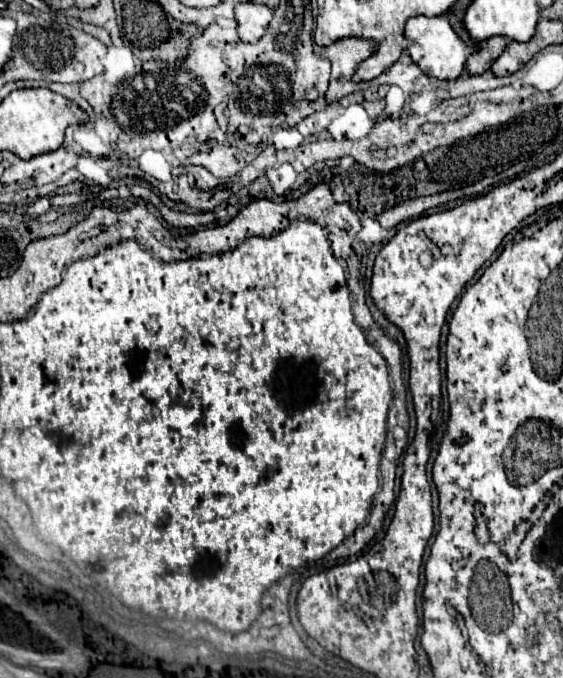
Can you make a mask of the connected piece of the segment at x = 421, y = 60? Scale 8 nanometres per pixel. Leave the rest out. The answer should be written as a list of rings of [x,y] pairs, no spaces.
[[[444,15],[438,17],[412,17],[406,23],[406,31],[404,35],[414,43],[406,49],[406,53],[412,57],[412,61],[426,73],[432,75],[436,79],[458,79],[464,71],[464,63],[468,59],[468,55],[474,51],[472,47],[468,47],[452,29],[452,25],[448,23],[448,19]]]

